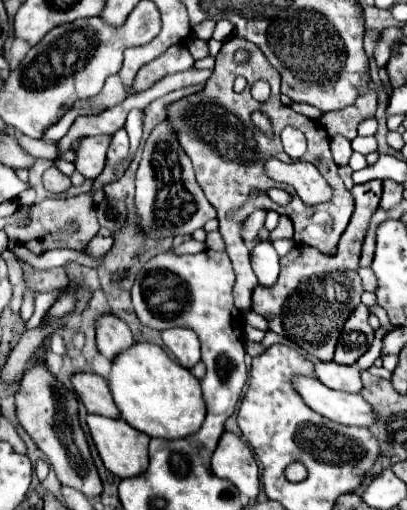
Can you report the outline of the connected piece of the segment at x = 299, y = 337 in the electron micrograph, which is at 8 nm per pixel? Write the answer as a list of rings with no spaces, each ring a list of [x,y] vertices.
[[[381,180],[355,184],[351,188],[351,194],[355,198],[355,212],[343,236],[339,238],[337,252],[327,256],[311,246],[297,244],[287,256],[281,258],[279,280],[271,288],[257,286],[253,290],[251,310],[267,320],[269,330],[295,342],[297,346],[301,346],[303,350],[307,350],[309,354],[317,356],[323,362],[333,360],[333,350],[343,332],[343,324],[361,304],[361,294],[365,290],[357,274],[359,258],[371,216],[379,208],[381,192],[383,192]]]

